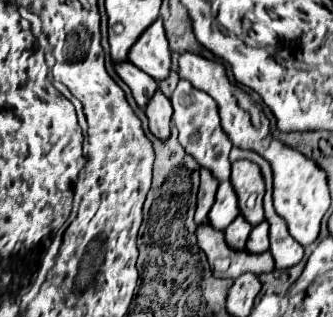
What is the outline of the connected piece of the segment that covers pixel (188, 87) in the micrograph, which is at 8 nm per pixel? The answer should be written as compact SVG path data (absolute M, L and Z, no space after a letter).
M179 81L177 89L171 95L173 103L173 117L171 121L175 123L179 131L179 143L187 153L191 153L201 167L209 169L213 177L223 183L229 179L231 173L231 161L229 161L229 151L233 149L233 143L225 135L219 123L219 113L217 113L217 103L203 91L195 89L189 81Z

